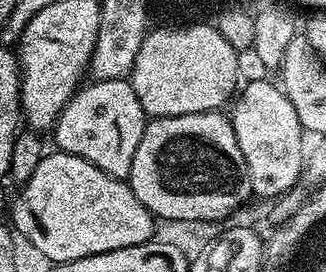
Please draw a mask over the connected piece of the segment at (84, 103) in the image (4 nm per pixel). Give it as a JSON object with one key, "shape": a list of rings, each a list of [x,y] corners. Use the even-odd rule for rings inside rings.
{"shape":[[[97,80],[87,82],[75,97],[63,107],[53,129],[54,147],[77,158],[93,162],[105,174],[127,180],[133,166],[133,154],[141,143],[141,134],[148,122],[141,102],[127,80]]]}

